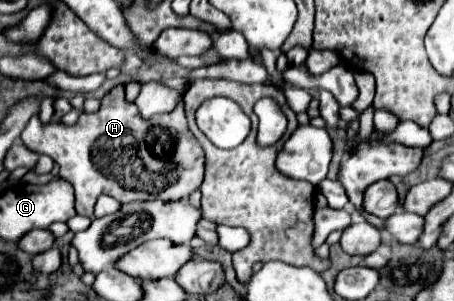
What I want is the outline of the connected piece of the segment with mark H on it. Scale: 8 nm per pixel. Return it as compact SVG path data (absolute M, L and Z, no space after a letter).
M106 93L102 99L102 107L96 113L82 113L78 123L66 127L62 123L42 125L38 115L30 119L26 129L20 135L22 143L38 155L50 155L60 165L60 177L70 181L76 189L76 211L80 215L94 215L94 203L98 195L106 193L120 203L132 201L178 201L186 199L192 191L196 191L204 179L204 151L196 137L190 133L184 107L178 105L176 111L166 115L154 115L152 119L142 119L138 107L128 103L122 93Z

